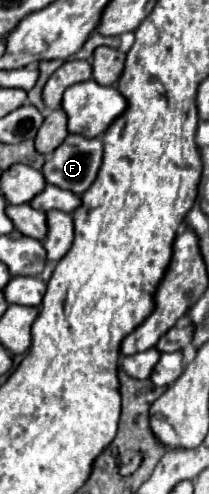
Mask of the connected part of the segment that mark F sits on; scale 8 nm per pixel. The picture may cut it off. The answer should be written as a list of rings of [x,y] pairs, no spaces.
[[[68,134],[66,140],[44,162],[42,174],[48,184],[84,194],[96,180],[102,164],[102,140],[82,134]]]

